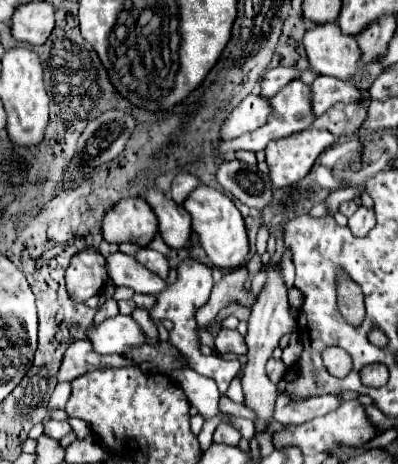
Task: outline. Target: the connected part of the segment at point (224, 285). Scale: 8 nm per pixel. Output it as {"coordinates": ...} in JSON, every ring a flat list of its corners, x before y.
{"coordinates":[[239,267,239,269,223,275,223,279,213,287,209,301,195,315,199,327,205,327,207,323,211,323,215,319,215,315,223,307,227,307,229,303,239,303,243,307,253,307,257,295,253,291,245,291,243,285,245,285,247,277,249,277,247,267]]}

